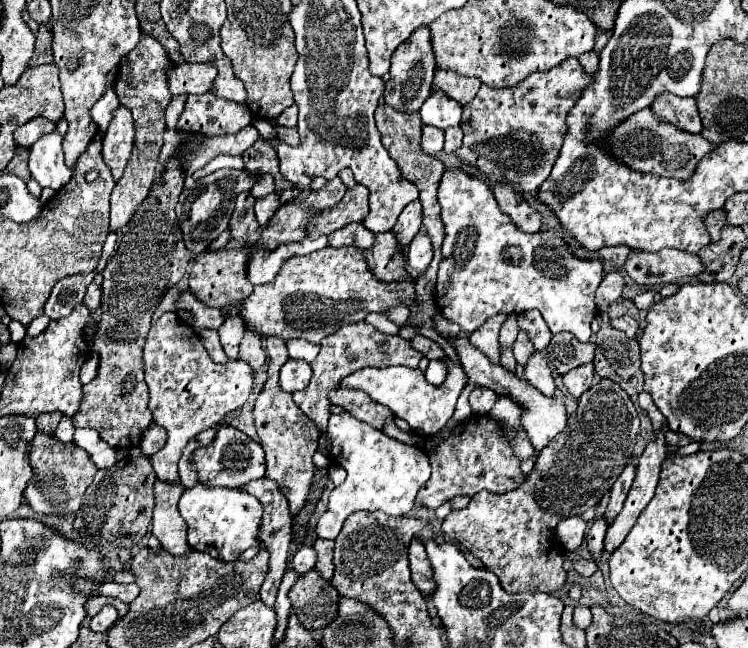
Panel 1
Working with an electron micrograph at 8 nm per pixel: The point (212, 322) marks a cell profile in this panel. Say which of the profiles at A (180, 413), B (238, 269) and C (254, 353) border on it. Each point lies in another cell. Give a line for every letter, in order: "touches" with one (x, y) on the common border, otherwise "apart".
A: touches (191, 325)
B: touches (202, 301)
C: apart

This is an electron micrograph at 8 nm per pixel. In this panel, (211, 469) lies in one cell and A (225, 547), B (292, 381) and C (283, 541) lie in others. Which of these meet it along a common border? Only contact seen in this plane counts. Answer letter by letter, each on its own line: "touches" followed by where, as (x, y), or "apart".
A: touches (217, 485)
B: apart
C: touches (252, 480)

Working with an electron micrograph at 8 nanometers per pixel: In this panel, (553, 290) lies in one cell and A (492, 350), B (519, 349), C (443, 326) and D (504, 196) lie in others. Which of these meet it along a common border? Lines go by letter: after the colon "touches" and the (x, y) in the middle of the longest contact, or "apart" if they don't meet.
A: touches (486, 320)
B: apart
C: touches (450, 320)
D: touches (508, 214)

